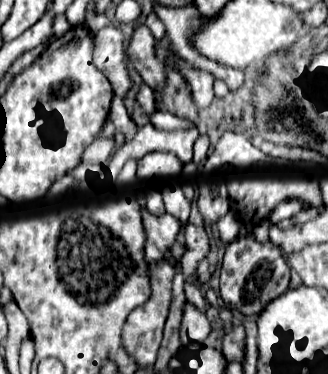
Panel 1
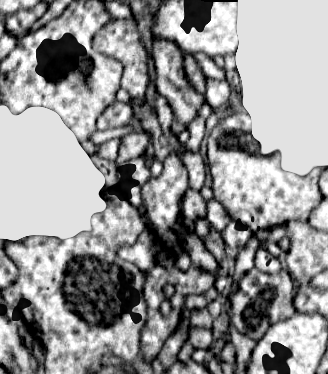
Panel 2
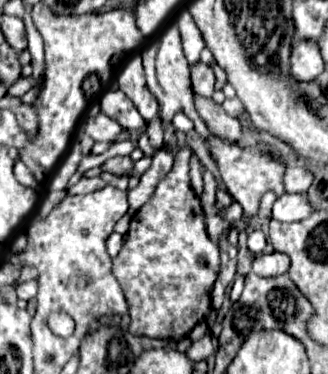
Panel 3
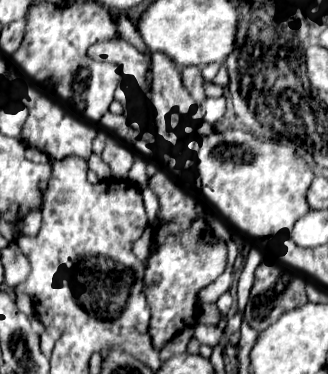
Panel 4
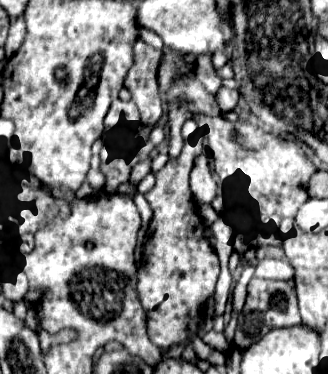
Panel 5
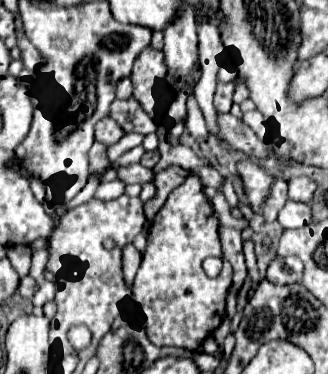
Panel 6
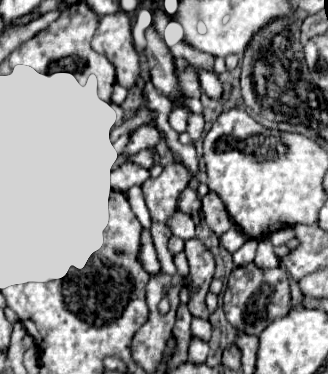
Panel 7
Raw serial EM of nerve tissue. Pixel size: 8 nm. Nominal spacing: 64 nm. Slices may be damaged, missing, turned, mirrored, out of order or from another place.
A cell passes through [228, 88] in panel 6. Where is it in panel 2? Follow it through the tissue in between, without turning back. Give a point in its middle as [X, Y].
[195, 76]

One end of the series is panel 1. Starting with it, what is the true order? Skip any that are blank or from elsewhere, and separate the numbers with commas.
1, 7, 2, 4, 5, 3, 6

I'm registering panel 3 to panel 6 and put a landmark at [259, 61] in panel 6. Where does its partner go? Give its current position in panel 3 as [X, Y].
[243, 50]

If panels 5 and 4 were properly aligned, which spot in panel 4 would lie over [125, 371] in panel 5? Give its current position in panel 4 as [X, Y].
[127, 368]

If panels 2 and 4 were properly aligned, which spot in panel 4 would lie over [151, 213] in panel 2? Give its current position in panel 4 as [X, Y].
[159, 202]

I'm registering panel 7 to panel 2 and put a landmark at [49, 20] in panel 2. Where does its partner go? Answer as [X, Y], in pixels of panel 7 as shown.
[49, 20]

